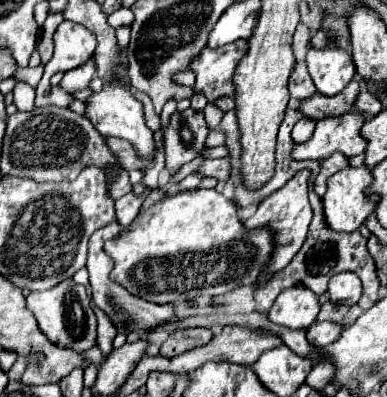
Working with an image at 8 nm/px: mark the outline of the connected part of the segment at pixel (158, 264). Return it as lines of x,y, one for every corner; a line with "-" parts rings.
198,189
194,193
178,193
178,195
172,195
172,197
166,197
158,203
154,203
150,209
144,209
138,213
138,217
130,223
128,231
126,233
120,233
118,237
110,239
104,243
104,251
114,259
114,269
110,273
110,279
116,281
118,285
122,285
124,289
128,289
134,297
140,297
140,299
146,299
146,301
154,301
154,303
174,303
174,301
180,301
180,299
196,299
200,295
208,295
208,297
214,297
214,295
224,295
232,289
238,289
242,285
254,285
260,275
262,275
262,269
268,267
270,259
272,259
272,251
276,247
276,241
274,241
274,231
270,227
258,227
258,229
246,229
244,223
240,221
238,217
238,205
232,201
232,199
226,199
222,193
218,193
216,189

